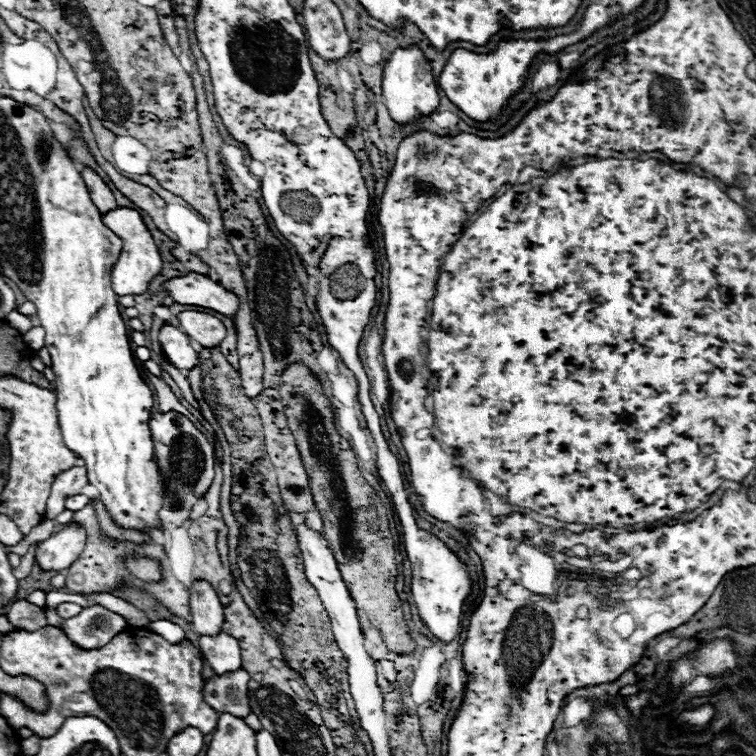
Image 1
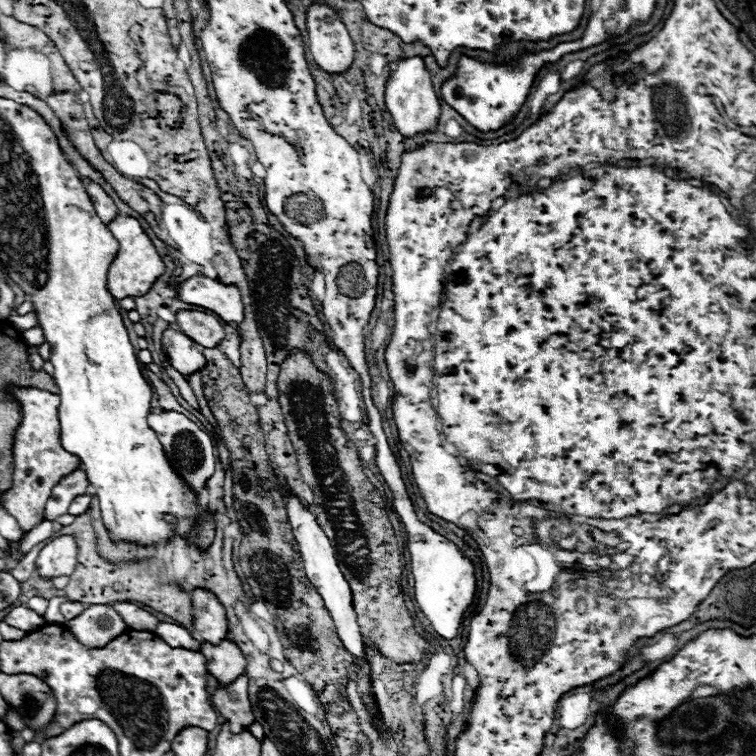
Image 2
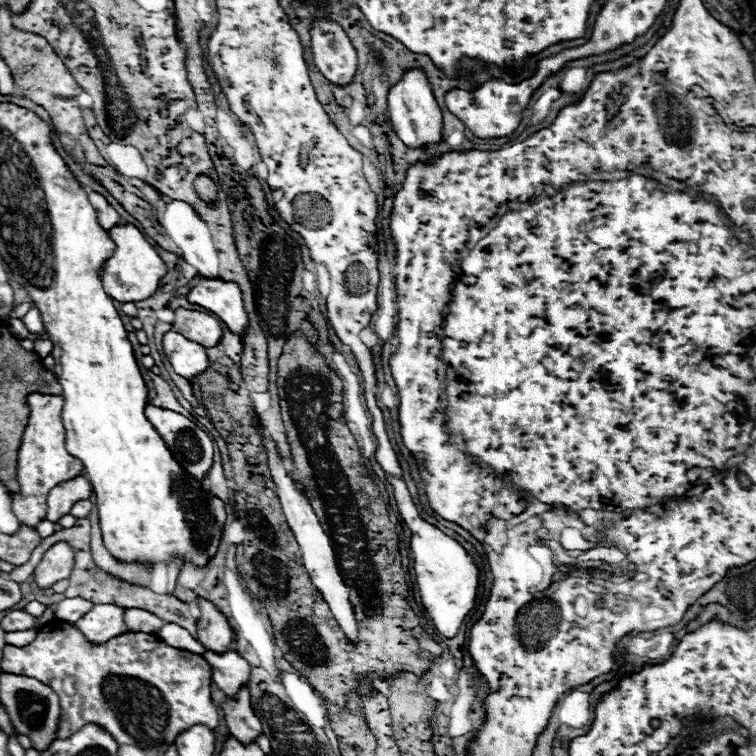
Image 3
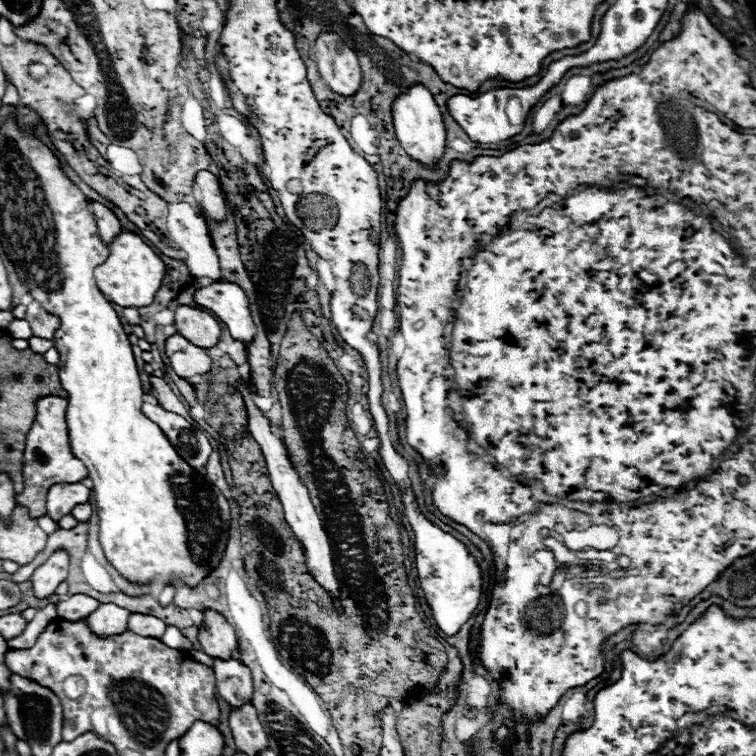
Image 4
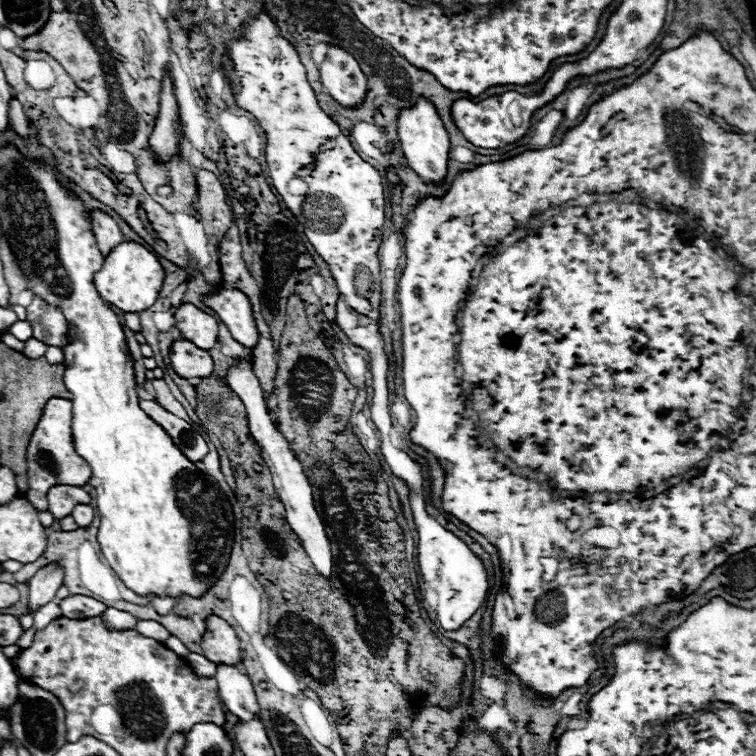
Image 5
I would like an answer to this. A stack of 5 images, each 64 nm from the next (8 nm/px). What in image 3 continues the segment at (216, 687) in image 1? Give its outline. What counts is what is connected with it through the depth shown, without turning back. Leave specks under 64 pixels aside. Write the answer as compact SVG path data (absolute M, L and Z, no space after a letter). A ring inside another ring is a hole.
M246 688L238 694L238 700L228 700L222 704L224 718L230 734L244 746L254 742L262 734L262 724L254 714L250 694Z

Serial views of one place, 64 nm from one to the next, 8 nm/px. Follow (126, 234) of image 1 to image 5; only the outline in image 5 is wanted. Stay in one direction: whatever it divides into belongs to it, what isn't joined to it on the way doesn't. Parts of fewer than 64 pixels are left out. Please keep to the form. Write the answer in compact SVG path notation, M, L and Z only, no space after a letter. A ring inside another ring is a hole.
M120 242L118 248L114 248L114 252L110 252L110 256L106 258L102 270L94 274L94 284L106 304L116 306L122 312L138 314L142 310L148 310L158 300L164 284L164 270L148 248L136 242Z

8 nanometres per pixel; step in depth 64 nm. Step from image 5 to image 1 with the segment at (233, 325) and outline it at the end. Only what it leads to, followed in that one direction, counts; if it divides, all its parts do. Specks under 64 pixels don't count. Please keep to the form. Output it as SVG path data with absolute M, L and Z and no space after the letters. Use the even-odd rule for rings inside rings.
M190 272L182 278L172 278L170 282L164 284L166 290L170 292L170 298L178 304L194 304L202 308L216 310L224 316L234 318L238 310L238 296L218 282L210 280L204 274Z

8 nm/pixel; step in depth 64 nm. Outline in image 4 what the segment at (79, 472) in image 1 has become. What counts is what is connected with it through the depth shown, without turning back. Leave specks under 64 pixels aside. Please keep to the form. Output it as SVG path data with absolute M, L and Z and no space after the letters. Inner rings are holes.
M78 482L78 484L54 484L48 490L48 516L58 522L62 516L70 514L70 510L76 504L90 502L90 490Z

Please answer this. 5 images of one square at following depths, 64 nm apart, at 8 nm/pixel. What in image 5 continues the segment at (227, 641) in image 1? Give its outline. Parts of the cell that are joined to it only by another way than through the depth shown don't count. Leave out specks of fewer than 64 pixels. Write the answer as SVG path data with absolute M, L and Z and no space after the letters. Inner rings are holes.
M218 666L214 674L218 682L218 694L228 712L240 722L250 722L254 716L260 718L260 706L252 688L252 682L236 666Z

